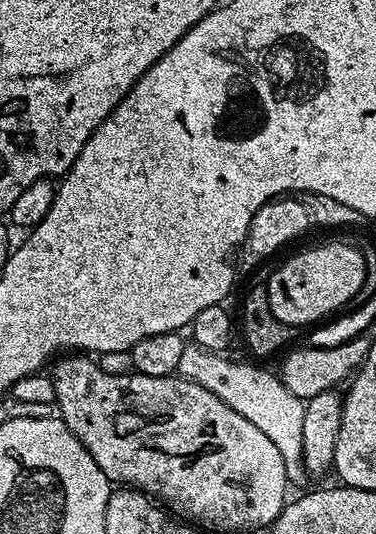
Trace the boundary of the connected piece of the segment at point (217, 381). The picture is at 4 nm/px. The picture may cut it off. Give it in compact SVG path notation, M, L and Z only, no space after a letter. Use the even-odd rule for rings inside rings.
M187 344L184 353L180 356L180 364L177 373L181 377L192 380L208 392L220 396L232 412L240 412L244 420L252 420L272 444L276 444L276 449L280 456L284 456L284 464L291 475L302 474L304 467L302 464L302 449L304 448L304 408L303 399L292 396L288 388L283 384L281 377L270 370L261 370L258 366L249 366L246 362L233 362L222 352L205 350L197 344Z

